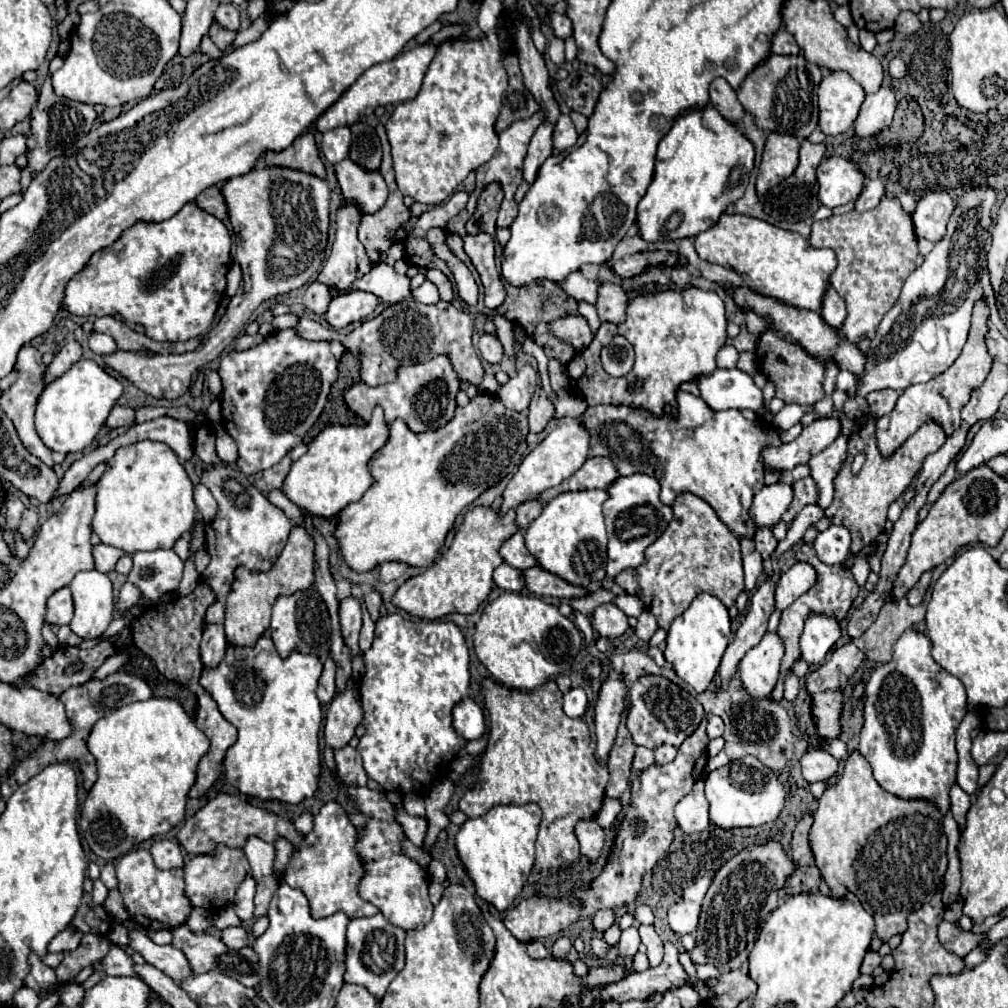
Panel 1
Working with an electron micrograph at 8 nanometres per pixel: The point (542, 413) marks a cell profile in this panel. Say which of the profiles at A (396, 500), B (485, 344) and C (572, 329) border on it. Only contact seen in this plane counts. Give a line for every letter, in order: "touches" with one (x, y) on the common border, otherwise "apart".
A: touches (528, 421)
B: apart
C: apart

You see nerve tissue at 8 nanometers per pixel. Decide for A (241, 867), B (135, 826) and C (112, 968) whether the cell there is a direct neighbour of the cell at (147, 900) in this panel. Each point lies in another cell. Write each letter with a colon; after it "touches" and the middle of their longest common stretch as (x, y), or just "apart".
A: touches (184, 888)
B: touches (126, 852)
C: apart

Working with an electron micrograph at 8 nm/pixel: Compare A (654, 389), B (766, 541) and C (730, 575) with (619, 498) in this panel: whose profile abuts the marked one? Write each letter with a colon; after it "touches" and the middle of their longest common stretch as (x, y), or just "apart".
A: apart
B: apart
C: touches (649, 545)

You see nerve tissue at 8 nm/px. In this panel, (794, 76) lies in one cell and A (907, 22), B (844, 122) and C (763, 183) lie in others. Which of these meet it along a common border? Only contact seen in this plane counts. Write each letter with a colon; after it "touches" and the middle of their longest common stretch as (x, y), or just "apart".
A: apart
B: touches (817, 100)
C: touches (785, 133)

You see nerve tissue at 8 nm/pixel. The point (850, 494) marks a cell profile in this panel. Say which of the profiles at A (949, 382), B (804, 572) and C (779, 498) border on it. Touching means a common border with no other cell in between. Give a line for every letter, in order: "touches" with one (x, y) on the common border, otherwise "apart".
A: touches (908, 438)
B: apart
C: apart

